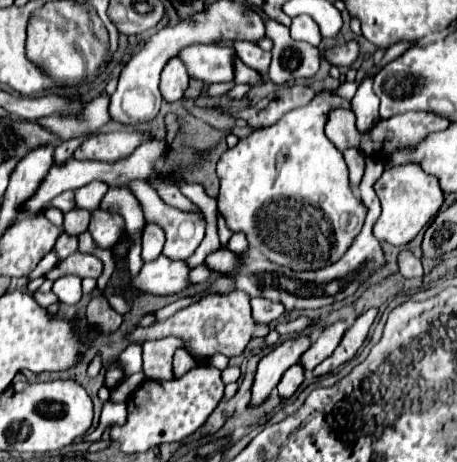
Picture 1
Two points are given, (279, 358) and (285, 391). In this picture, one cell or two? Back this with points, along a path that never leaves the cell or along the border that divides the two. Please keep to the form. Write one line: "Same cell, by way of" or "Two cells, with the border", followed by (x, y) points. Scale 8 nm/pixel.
Two cells, with the border (276, 390), (285, 371), (295, 365), (295, 363), (300, 363)

